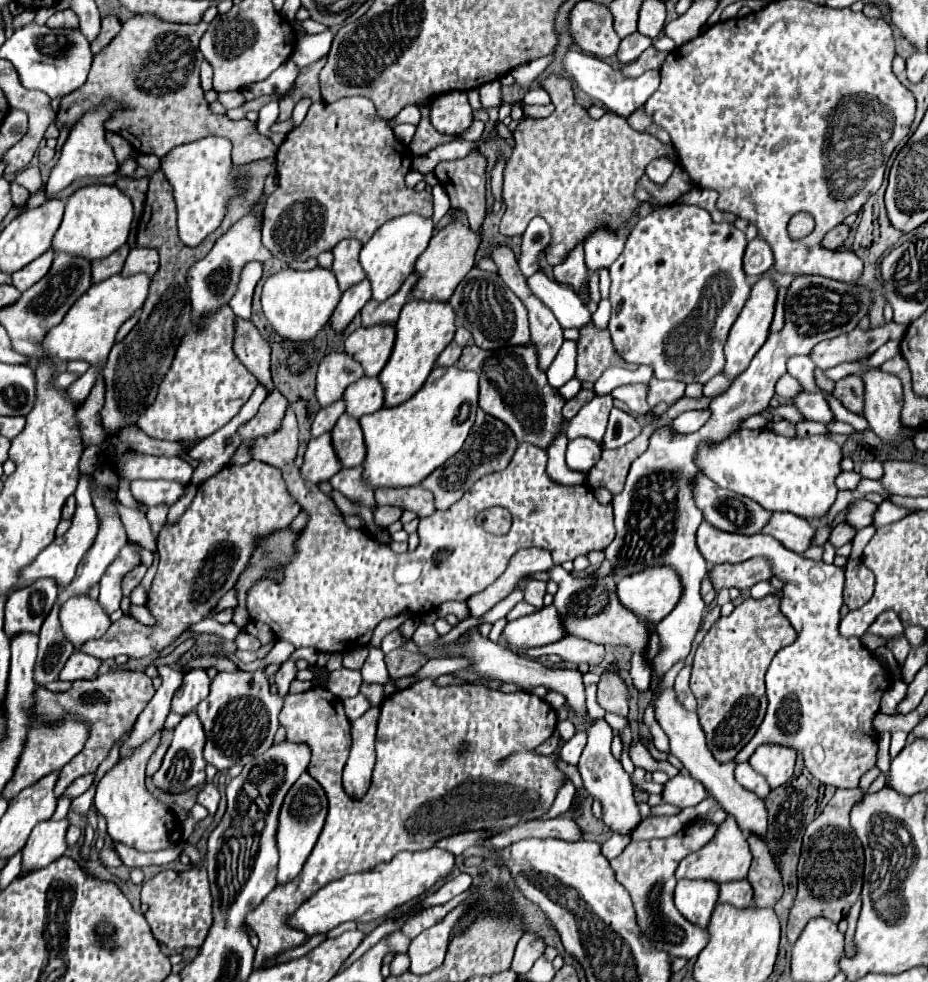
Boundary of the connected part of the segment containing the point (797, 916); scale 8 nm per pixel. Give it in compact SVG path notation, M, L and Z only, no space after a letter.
M859 788L837 790L825 810L807 826L803 834L803 848L799 858L799 892L787 920L789 944L795 944L805 924L815 916L823 916L839 924L861 894L863 848L849 826L849 810L855 804L855 798L859 798L859 794Z

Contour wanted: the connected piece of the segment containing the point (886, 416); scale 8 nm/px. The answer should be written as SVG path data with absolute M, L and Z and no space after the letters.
M867 368L861 374L863 382L865 382L865 406L863 406L863 416L867 418L871 430L881 436L885 442L897 444L899 438L907 436L907 428L901 426L899 422L899 410L903 406L903 388L899 378L895 378L893 374L885 374L881 368Z

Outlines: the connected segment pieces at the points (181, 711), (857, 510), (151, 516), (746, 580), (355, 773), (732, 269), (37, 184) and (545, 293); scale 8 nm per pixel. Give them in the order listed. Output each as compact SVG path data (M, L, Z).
M203 668L189 670L183 678L183 684L179 686L179 690L173 696L171 712L177 712L179 716L187 716L189 712L193 712L197 708L197 704L203 698L207 698L209 682L211 680Z
M855 500L847 506L847 514L845 514L845 522L859 530L863 526L871 524L871 514L875 512L875 504L869 500Z
M159 505L148 508L146 517L150 522L155 540L157 540L158 534L164 522L166 521L168 511L169 511L169 507L166 505Z
M751 558L747 562L739 562L737 566L719 564L709 568L709 578L717 592L721 588L733 588L733 586L745 590L761 580L769 580L771 576L773 576L771 568L767 566L767 562L763 562L763 558Z
M369 708L361 718L351 722L351 754L343 770L343 788L353 798L361 798L371 782L376 760L377 718L379 718L379 708Z
M667 204L639 220L627 238L625 250L609 268L613 314L607 328L615 350L619 350L627 362L653 366L655 378L659 380L705 384L715 374L721 374L725 366L723 342L751 290L743 272L745 246L747 240L743 232L733 224L713 222L709 212L699 206Z
M27 167L24 170L18 172L14 182L25 187L30 194L34 194L43 186L40 170L38 167Z
M535 272L525 280L529 290L555 314L561 328L585 328L593 322L591 312L573 290L561 288L541 272Z

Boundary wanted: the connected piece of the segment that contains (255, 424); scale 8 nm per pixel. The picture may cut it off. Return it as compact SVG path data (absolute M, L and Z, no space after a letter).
M273 390L261 404L259 412L237 430L239 436L245 440L245 438L257 438L269 434L271 430L277 430L279 418L283 416L283 408L287 408L287 400L277 390Z

